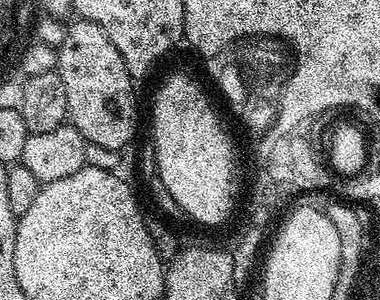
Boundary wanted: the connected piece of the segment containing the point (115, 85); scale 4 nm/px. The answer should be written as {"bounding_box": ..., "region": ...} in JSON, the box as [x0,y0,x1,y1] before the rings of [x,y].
{"bounding_box":[55,18,136,152],"region":[[[77,18],[75,22],[67,24],[55,68],[62,77],[62,85],[66,85],[67,122],[82,133],[85,143],[123,152],[124,146],[136,135],[134,76],[126,69],[126,61],[122,61],[110,37],[98,25],[89,19]]]}

